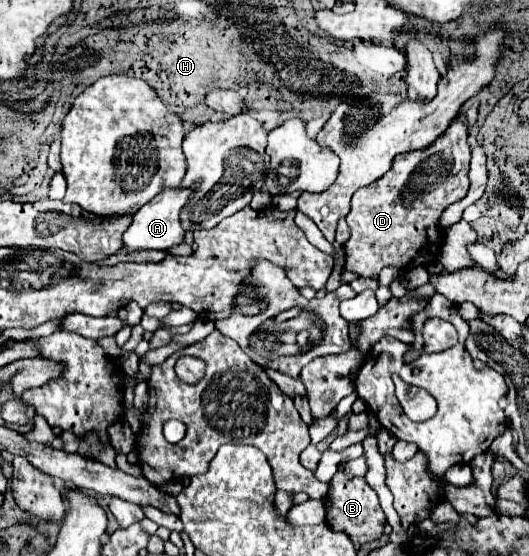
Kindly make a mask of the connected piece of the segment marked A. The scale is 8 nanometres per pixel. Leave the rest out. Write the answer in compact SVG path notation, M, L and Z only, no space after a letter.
M166 189L164 193L160 193L158 197L154 197L154 201L146 203L132 219L130 227L126 229L126 233L122 235L122 249L126 253L134 253L134 251L144 251L144 249L158 249L158 251L168 251L180 243L184 243L184 229L180 227L180 219L178 213L180 209L186 205L186 201L190 199L192 191L190 189Z

